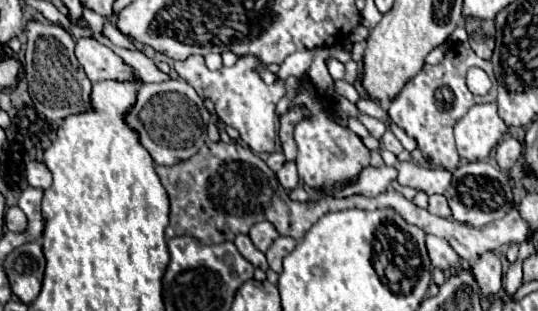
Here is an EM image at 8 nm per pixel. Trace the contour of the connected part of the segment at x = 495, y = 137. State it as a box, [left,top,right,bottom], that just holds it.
[455,103,509,161]

